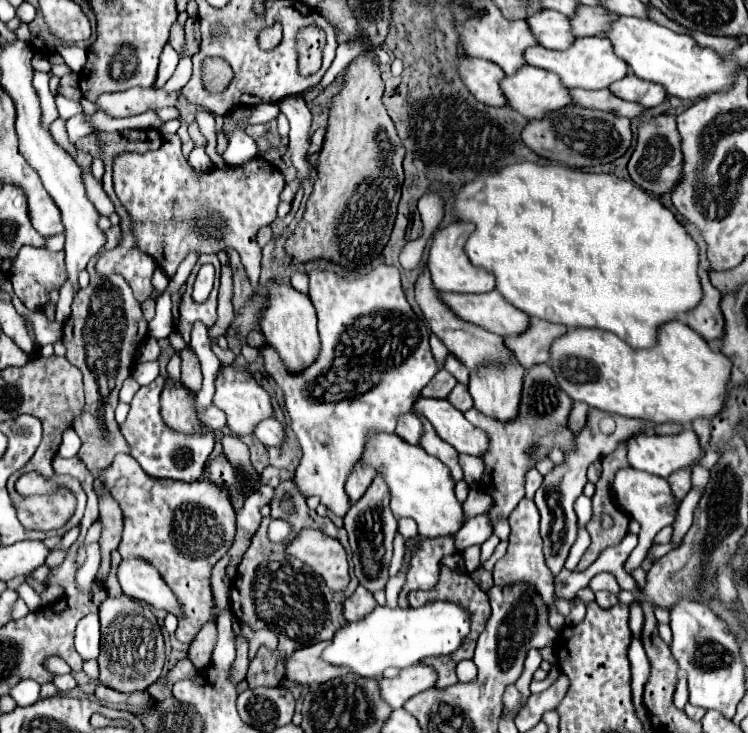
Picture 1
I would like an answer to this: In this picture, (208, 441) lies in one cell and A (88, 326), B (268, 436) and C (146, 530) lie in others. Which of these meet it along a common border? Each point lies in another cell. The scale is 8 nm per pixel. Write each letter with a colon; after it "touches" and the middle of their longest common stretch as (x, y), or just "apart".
A: touches (124, 438)
B: apart
C: touches (159, 478)

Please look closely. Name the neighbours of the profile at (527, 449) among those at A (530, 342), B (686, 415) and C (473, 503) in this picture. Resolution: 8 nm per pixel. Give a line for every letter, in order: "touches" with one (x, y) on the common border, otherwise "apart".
A: touches (535, 364)
B: touches (559, 382)
C: touches (490, 496)

